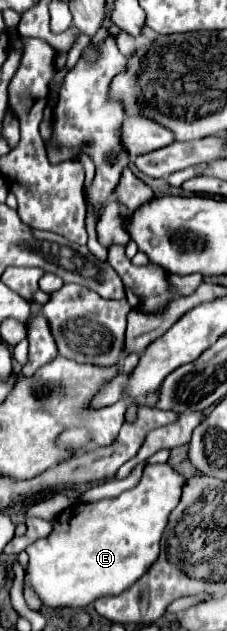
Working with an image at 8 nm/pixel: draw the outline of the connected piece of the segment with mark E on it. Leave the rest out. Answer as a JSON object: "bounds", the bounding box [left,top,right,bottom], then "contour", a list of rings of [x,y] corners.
{"bounds":[24,464,186,608],"contour":[[[148,464],[144,474],[132,490],[116,498],[102,498],[96,502],[78,502],[66,508],[52,520],[52,532],[26,548],[28,564],[24,570],[24,590],[32,588],[46,608],[86,608],[102,596],[118,596],[134,584],[158,558],[158,544],[168,522],[168,514],[180,502],[186,478],[170,464]]]}

